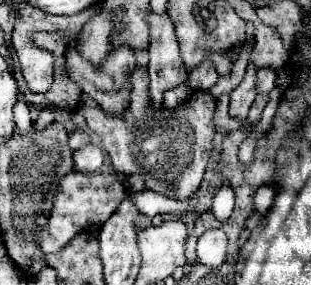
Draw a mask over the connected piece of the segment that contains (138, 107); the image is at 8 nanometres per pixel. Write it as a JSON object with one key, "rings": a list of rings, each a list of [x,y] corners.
{"rings":[[[136,66],[132,72],[132,92],[128,110],[118,116],[106,116],[102,108],[90,96],[82,96],[78,110],[82,108],[82,116],[92,132],[102,138],[102,144],[112,160],[114,170],[124,176],[142,174],[146,180],[146,188],[166,194],[170,198],[186,200],[192,196],[202,182],[206,166],[212,156],[212,138],[214,138],[214,110],[216,98],[208,92],[192,92],[188,102],[174,112],[150,112],[148,110],[148,72],[142,66]]]}

